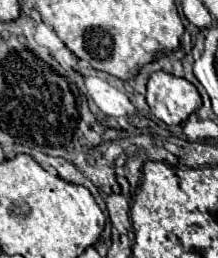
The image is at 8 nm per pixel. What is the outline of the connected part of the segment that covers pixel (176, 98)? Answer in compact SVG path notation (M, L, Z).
M168 72L150 74L146 102L150 112L168 126L182 124L202 106L202 98L196 86Z

